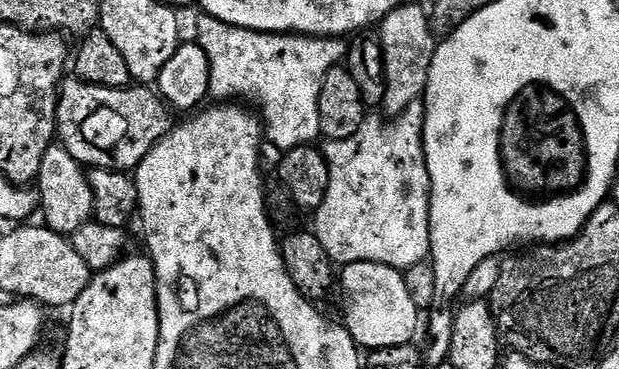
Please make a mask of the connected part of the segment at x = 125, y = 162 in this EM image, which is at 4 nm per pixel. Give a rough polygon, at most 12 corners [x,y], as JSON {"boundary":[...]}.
{"boundary":[[66,77],[57,138],[86,168],[136,171],[175,125],[156,89]]}

